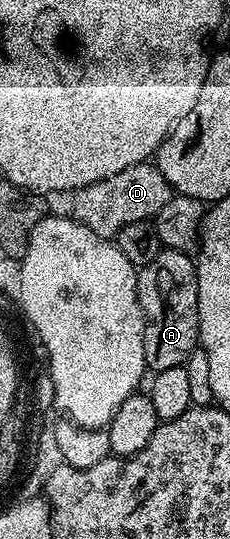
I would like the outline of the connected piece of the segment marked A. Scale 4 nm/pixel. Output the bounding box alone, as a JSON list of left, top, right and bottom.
[136,248,198,372]

